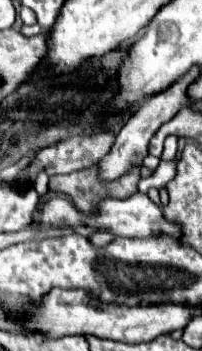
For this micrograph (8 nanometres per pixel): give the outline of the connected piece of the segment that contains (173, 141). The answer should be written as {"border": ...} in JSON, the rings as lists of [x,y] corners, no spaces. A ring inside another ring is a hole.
{"border":[[[171,135],[165,139],[165,149],[163,149],[163,155],[161,155],[161,161],[171,161],[175,159],[177,155],[177,145],[179,145],[179,137]]]}

